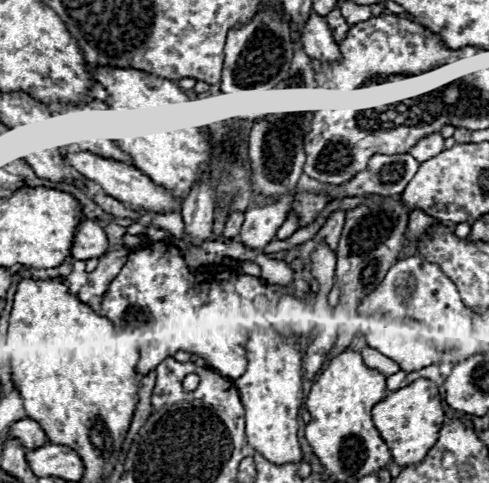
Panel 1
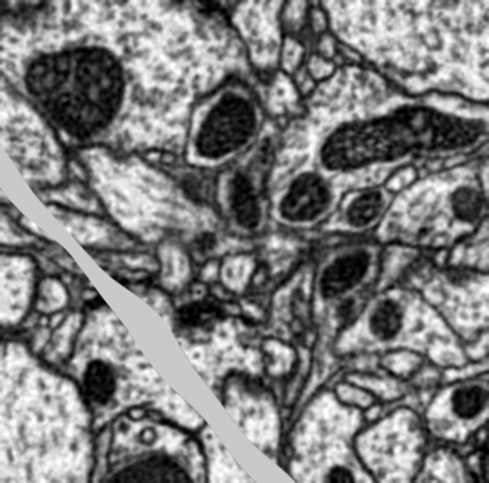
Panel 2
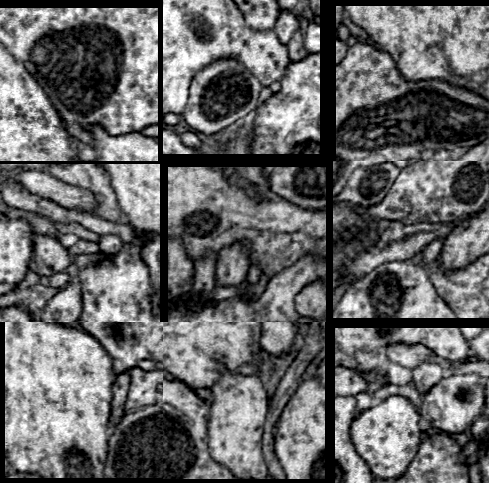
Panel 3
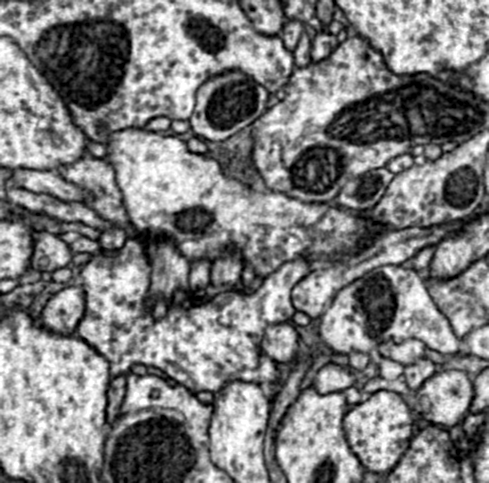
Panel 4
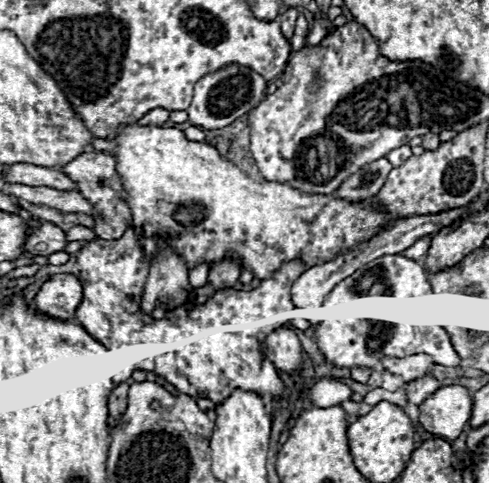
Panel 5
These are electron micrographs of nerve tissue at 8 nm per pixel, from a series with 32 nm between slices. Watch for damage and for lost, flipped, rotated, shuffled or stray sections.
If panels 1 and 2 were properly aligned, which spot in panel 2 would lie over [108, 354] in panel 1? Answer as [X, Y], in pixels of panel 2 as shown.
[59, 421]

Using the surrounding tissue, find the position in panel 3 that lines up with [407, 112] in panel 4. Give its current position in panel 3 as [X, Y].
[416, 118]

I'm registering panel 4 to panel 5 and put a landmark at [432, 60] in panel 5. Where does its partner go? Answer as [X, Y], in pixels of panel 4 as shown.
[434, 73]

